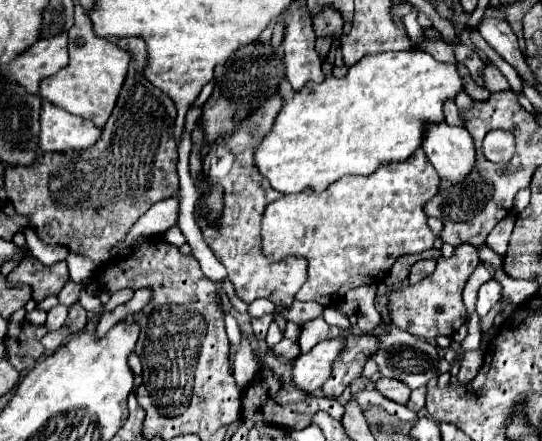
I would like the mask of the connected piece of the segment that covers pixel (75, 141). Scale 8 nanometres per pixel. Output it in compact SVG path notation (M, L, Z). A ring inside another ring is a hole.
M48 101L42 103L40 111L40 135L38 147L42 151L68 151L68 149L86 149L98 141L98 129L90 119L72 115Z

